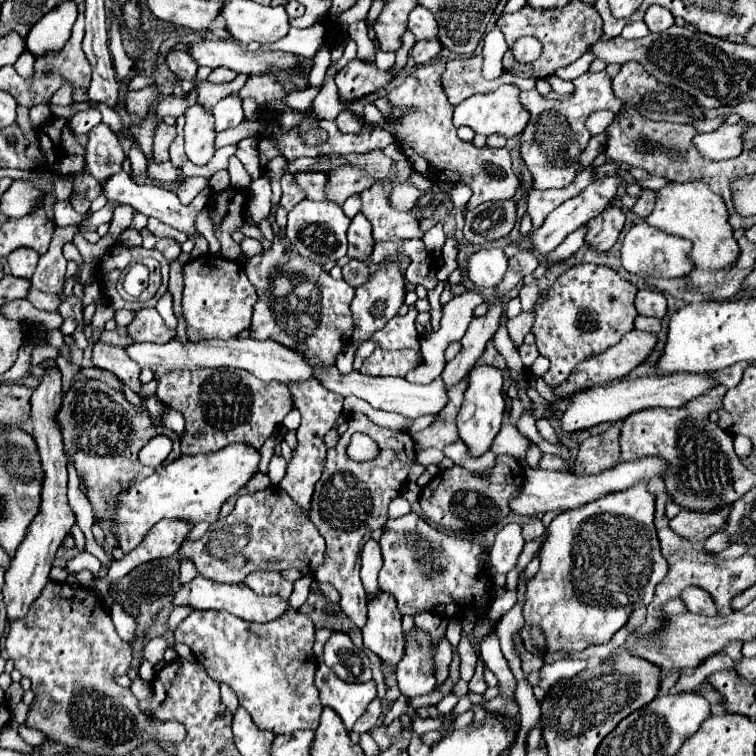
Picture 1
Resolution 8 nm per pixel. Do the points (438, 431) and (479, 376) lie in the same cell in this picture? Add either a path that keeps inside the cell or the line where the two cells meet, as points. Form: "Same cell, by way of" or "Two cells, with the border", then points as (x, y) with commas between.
Two cells, with the border (460, 440), (456, 417), (463, 403), (463, 394), (468, 388), (467, 378)

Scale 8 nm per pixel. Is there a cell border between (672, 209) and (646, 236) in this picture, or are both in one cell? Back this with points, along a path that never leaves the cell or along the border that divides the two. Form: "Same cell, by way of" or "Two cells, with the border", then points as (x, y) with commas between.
Two cells, with the border (645, 220), (651, 226), (660, 228), (667, 234), (689, 239), (692, 242), (692, 248), (687, 254), (687, 258), (694, 264), (695, 268)

